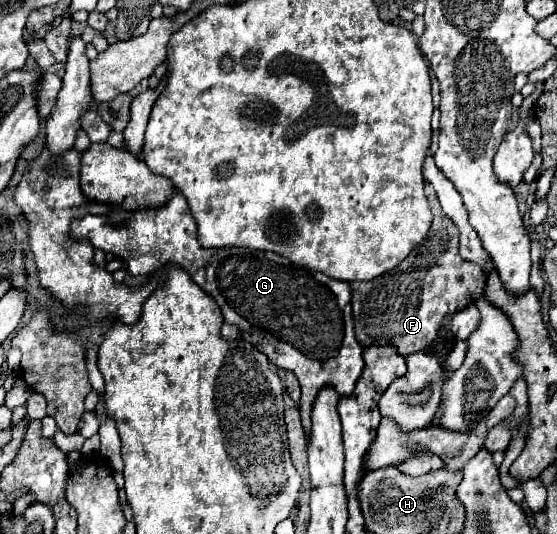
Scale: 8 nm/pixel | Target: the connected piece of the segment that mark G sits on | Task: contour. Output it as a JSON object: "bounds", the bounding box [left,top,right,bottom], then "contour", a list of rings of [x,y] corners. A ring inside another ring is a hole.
{"bounds":[73,192,363,440],"contour":[[[175,192],[173,198],[171,198],[163,208],[135,210],[135,212],[131,212],[131,214],[129,214],[129,222],[123,224],[123,226],[111,226],[111,224],[109,224],[109,214],[107,214],[107,216],[89,216],[89,214],[87,214],[87,216],[81,218],[79,222],[77,222],[77,220],[73,222],[73,234],[75,234],[75,238],[87,238],[95,248],[101,248],[101,250],[111,252],[111,254],[115,254],[117,258],[125,260],[127,270],[129,270],[129,274],[133,274],[133,276],[151,276],[151,274],[155,274],[157,270],[163,270],[163,268],[167,268],[167,266],[177,266],[177,268],[183,268],[185,272],[189,272],[191,278],[201,286],[201,290],[203,290],[205,294],[209,294],[209,296],[217,302],[217,306],[221,308],[223,318],[225,318],[225,322],[227,322],[227,324],[235,324],[235,326],[241,328],[243,340],[251,342],[257,350],[261,350],[263,354],[267,354],[269,362],[273,362],[277,368],[291,370],[291,372],[297,376],[297,380],[301,382],[299,412],[301,412],[303,430],[305,430],[305,434],[307,434],[307,440],[309,440],[309,410],[311,410],[311,406],[313,406],[313,398],[317,398],[317,390],[321,390],[321,386],[333,386],[333,390],[337,390],[339,396],[349,396],[349,394],[353,392],[353,386],[357,384],[357,378],[361,376],[361,370],[363,370],[363,350],[361,350],[361,344],[357,342],[355,332],[353,332],[353,316],[351,316],[351,306],[349,306],[349,302],[351,302],[351,288],[349,288],[347,282],[329,278],[329,276],[321,274],[321,272],[311,272],[311,270],[307,270],[307,268],[295,266],[295,264],[291,264],[287,258],[283,258],[283,256],[279,256],[279,254],[273,254],[273,252],[265,252],[265,250],[203,248],[203,246],[197,242],[197,222],[195,222],[195,218],[189,214],[189,206],[187,206],[185,198],[183,198],[179,192]]]}

